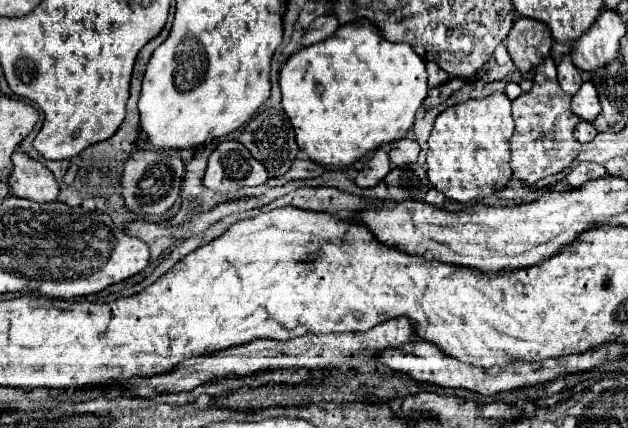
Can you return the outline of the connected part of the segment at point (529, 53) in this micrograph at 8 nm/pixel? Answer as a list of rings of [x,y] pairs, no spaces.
[[[519,18],[513,24],[505,40],[505,46],[515,66],[525,74],[537,68],[549,56],[551,42],[553,42],[551,32],[543,22],[531,18]]]

